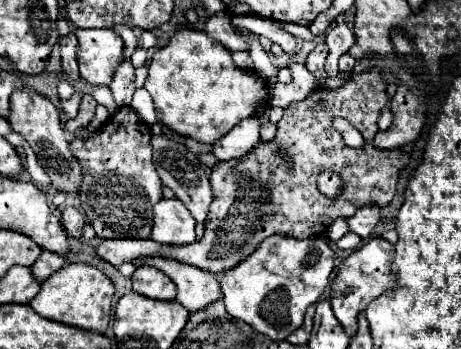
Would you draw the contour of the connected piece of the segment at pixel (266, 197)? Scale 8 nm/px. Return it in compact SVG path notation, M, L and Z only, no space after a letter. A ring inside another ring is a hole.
M372 67L364 73L358 73L358 77L352 75L342 87L314 89L308 93L306 99L296 101L284 109L284 117L278 121L278 131L272 141L260 141L256 145L256 149L252 149L250 153L246 153L240 159L218 161L212 167L212 175L210 175L214 201L210 205L210 213L204 223L206 231L204 231L204 237L194 241L192 245L174 247L174 245L156 245L156 241L150 241L150 239L106 239L100 245L96 245L96 253L104 261L108 261L116 267L126 261L160 255L160 257L176 259L180 263L204 269L208 273L224 273L224 271L236 267L248 255L252 255L256 251L256 247L270 235L284 233L284 235L292 235L298 239L308 239L308 237L316 237L320 233L326 233L328 225L332 221L336 221L336 217L352 217L364 205L378 205L380 209L384 209L396 193L396 181L398 181L400 169L408 163L408 155L398 149L380 151L380 149L372 147L372 139L378 129L378 117L388 103L386 89L388 89L388 83L382 79L382 73L376 67ZM334 117L348 119L362 133L362 137L366 141L364 147L358 147L358 149L348 147L344 143L342 135L332 127ZM324 171L338 173L340 179L344 181L344 193L340 193L340 197L336 197L336 201L328 201L328 197L324 197L318 191L316 177Z

